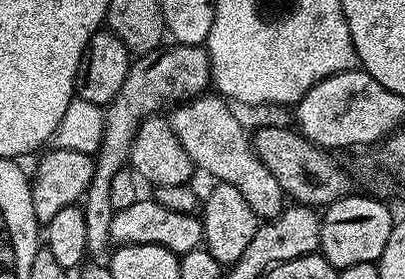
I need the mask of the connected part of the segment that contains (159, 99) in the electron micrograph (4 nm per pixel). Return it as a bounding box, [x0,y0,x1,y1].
[81,45,211,254]

